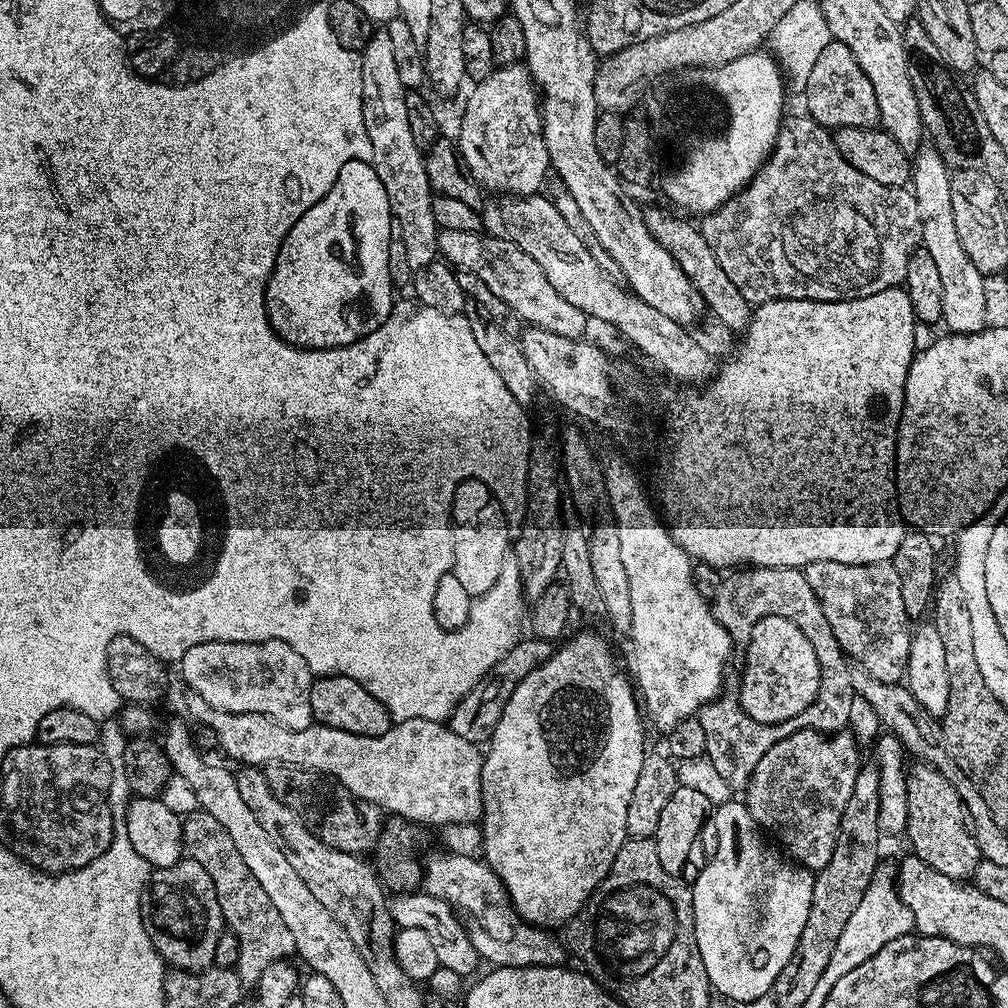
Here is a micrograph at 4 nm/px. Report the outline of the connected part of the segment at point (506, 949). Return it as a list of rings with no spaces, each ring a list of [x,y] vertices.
[[[439,850],[428,861],[422,864],[422,888],[430,896],[437,896],[447,900],[453,909],[459,913],[461,923],[467,932],[467,938],[472,942],[479,959],[489,965],[500,968],[526,968],[534,965],[546,965],[548,967],[559,967],[568,958],[565,945],[550,934],[551,931],[539,928],[525,921],[521,921],[516,909],[511,905],[511,897],[505,889],[504,884],[498,878],[491,867],[477,857],[460,857],[456,853],[447,850]]]

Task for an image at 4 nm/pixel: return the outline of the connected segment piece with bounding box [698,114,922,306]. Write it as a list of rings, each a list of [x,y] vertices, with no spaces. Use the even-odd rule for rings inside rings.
[[[807,114],[791,116],[789,115],[783,121],[780,132],[776,136],[776,145],[761,168],[757,170],[755,178],[745,188],[740,189],[736,195],[731,196],[721,208],[715,208],[713,212],[707,213],[701,219],[704,221],[699,221],[698,227],[702,238],[706,238],[710,250],[714,250],[714,258],[718,258],[718,266],[722,266],[722,270],[726,270],[730,282],[734,282],[734,286],[738,286],[742,298],[746,298],[753,306],[765,304],[771,300],[857,300],[863,296],[878,294],[887,288],[901,287],[906,278],[906,266],[910,262],[913,252],[921,247],[922,222],[918,218],[918,202],[915,195],[907,187],[891,188],[882,182],[874,182],[874,178],[866,178],[866,174],[854,170],[854,166],[850,166],[850,162],[846,162],[846,158],[842,158],[833,133],[829,129],[823,128],[817,120],[813,120]],[[816,192],[818,194],[832,192],[834,196],[838,192],[842,192],[848,206],[850,206],[850,202],[854,206],[858,206],[868,218],[874,220],[880,234],[888,234],[888,236],[882,236],[882,238],[886,238],[882,242],[884,244],[882,260],[886,258],[884,264],[890,266],[892,274],[886,268],[882,272],[882,276],[878,278],[878,284],[872,286],[870,290],[852,290],[852,286],[832,284],[818,276],[806,274],[806,272],[802,272],[804,264],[800,262],[800,260],[804,260],[804,256],[796,256],[796,254],[802,254],[802,250],[786,248],[788,228],[792,226],[794,220],[808,214],[808,198],[816,196]]]

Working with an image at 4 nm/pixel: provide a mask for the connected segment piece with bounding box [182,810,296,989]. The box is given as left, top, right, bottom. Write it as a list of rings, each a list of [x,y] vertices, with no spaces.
[[[199,810],[183,817],[184,847],[187,855],[197,860],[210,874],[214,882],[214,890],[218,894],[218,906],[224,915],[224,923],[238,938],[238,962],[234,971],[240,976],[241,985],[245,989],[255,989],[259,985],[262,974],[271,964],[279,960],[288,960],[296,951],[294,938],[286,922],[282,922],[282,914],[278,914],[278,906],[266,898],[266,890],[258,886],[258,878],[250,874],[246,862],[242,862],[242,854],[222,830],[222,825],[213,818]]]

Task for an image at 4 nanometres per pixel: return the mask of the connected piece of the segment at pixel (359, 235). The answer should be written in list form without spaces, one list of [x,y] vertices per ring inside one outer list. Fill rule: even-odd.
[[[357,162],[342,166],[342,170],[338,170],[338,178],[334,186],[330,186],[328,193],[318,202],[314,202],[314,206],[310,206],[310,210],[306,210],[306,214],[302,214],[298,222],[294,222],[294,226],[288,231],[278,250],[272,277],[268,279],[268,285],[264,291],[266,314],[270,326],[287,344],[293,344],[296,348],[340,348],[343,344],[353,344],[355,340],[369,336],[371,332],[378,330],[378,326],[382,326],[382,322],[386,322],[386,318],[394,307],[394,301],[392,301],[394,285],[390,278],[390,266],[388,265],[388,226],[391,215],[386,190],[381,188],[380,179],[378,174],[373,172],[371,163]]]

